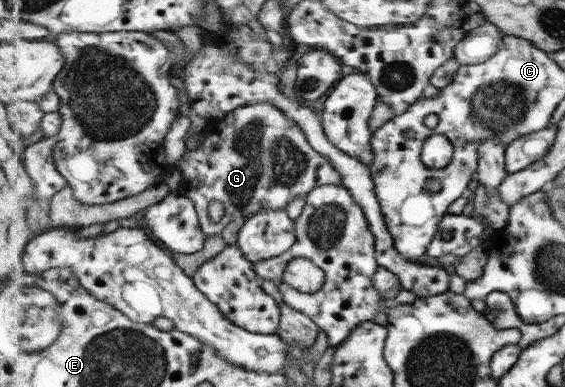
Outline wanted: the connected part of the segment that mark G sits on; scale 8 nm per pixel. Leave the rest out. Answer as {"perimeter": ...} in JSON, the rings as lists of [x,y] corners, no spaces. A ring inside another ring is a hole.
{"perimeter":[[[272,102],[239,107],[221,121],[208,125],[209,136],[204,136],[201,146],[185,151],[185,160],[178,167],[182,183],[177,190],[178,195],[189,197],[195,203],[208,238],[222,235],[232,221],[252,218],[264,209],[285,209],[315,187],[343,185],[341,173],[327,157],[314,151],[303,127]],[[212,201],[223,203],[225,215],[218,223],[212,223],[208,217]]]}

